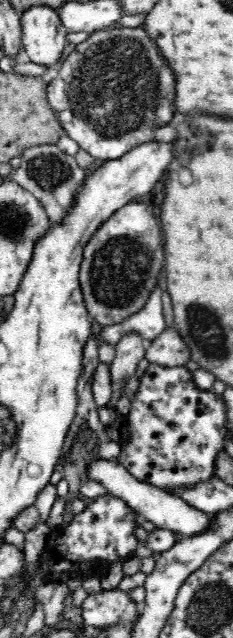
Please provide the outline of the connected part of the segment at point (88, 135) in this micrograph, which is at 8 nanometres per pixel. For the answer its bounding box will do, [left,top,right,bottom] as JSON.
[47,26,176,162]

